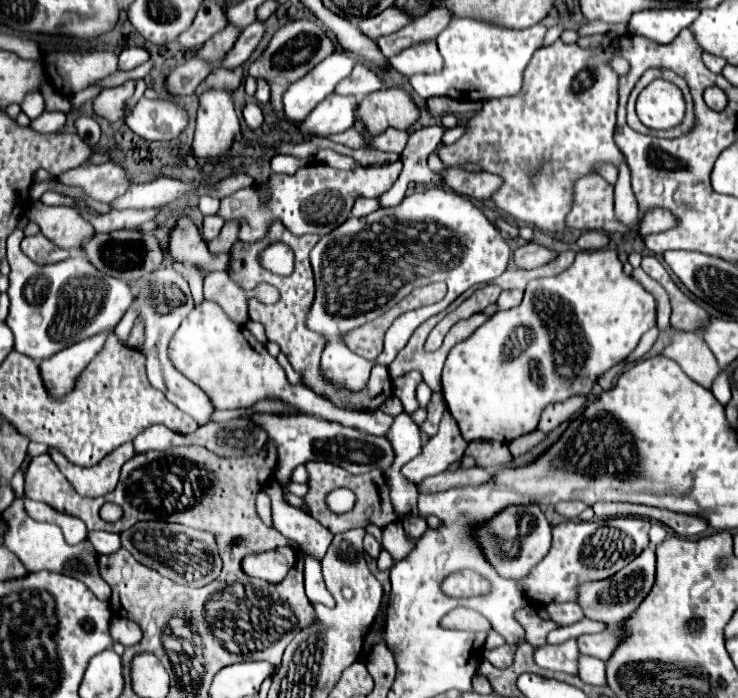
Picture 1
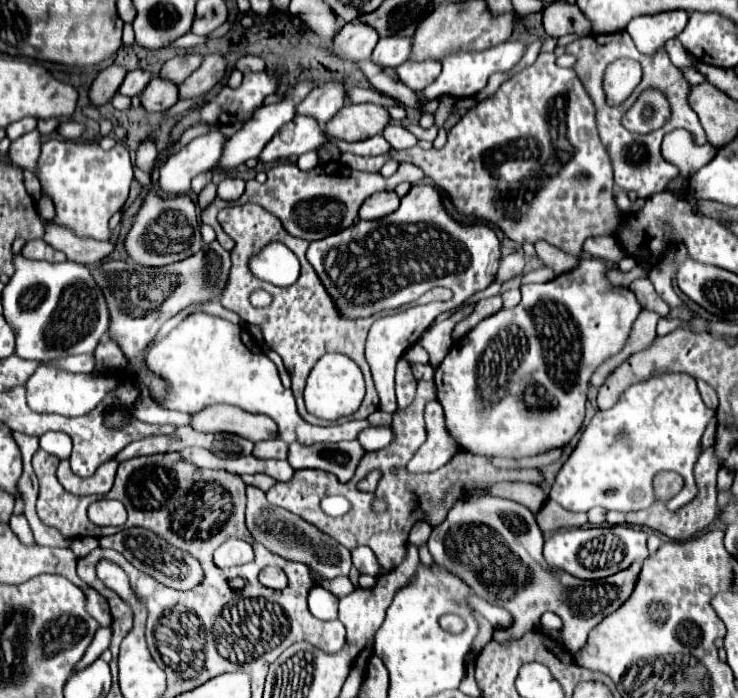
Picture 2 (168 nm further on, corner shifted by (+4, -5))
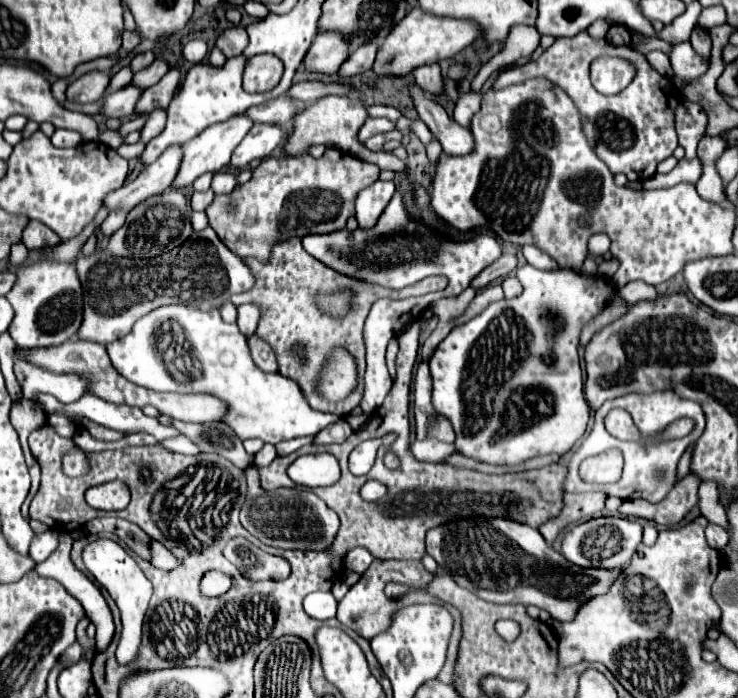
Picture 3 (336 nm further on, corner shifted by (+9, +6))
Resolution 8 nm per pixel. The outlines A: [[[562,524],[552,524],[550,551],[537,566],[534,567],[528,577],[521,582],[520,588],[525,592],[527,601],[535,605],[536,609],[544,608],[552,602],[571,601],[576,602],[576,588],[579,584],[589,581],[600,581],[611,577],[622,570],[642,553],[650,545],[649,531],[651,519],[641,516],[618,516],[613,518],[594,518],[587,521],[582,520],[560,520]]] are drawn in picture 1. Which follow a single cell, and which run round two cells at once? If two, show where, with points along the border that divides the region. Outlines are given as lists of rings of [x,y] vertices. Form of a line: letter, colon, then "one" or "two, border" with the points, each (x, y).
A: one

